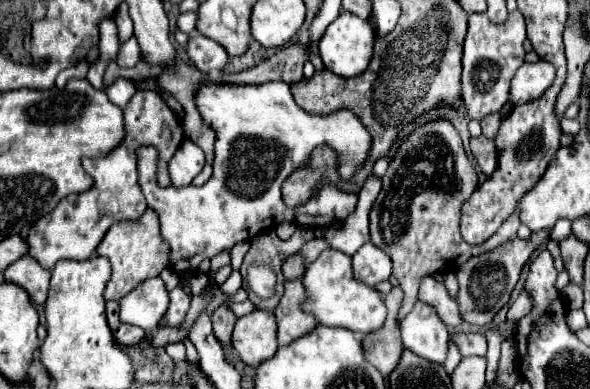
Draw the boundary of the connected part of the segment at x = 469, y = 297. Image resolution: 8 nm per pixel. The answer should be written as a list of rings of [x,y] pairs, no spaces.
[[[541,230],[541,232],[533,232],[527,240],[521,238],[513,238],[505,244],[499,244],[495,250],[479,254],[479,256],[471,256],[455,274],[457,274],[457,282],[459,282],[459,292],[457,292],[457,304],[461,310],[461,316],[465,322],[475,324],[475,326],[487,326],[493,322],[495,314],[509,302],[511,290],[515,288],[521,268],[523,264],[529,260],[529,256],[533,254],[533,250],[547,240],[551,234],[551,230]]]

